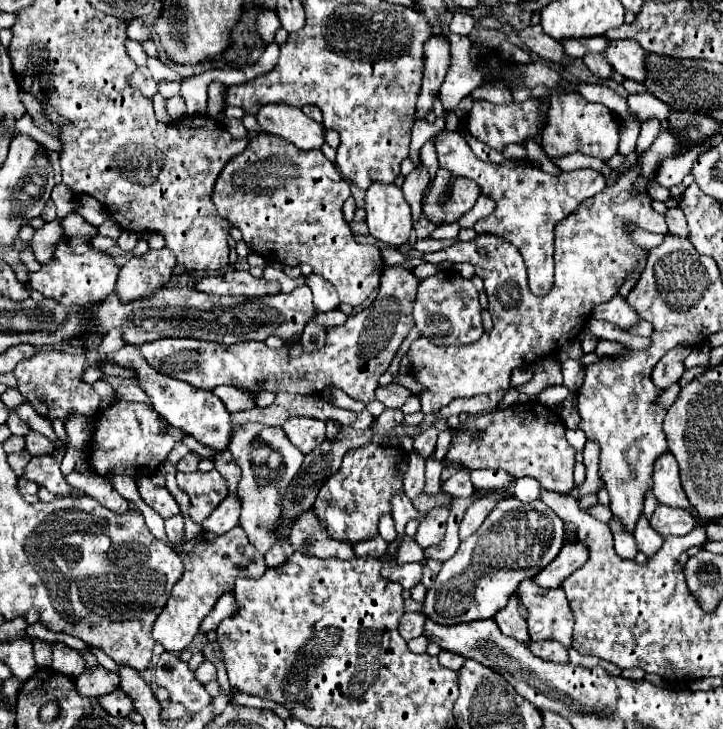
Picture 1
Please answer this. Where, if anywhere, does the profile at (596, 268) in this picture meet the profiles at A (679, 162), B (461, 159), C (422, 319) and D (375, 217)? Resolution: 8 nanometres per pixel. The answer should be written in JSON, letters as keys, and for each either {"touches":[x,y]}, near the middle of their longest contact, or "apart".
{"A":{"touches":[670,158]},"B":{"touches":[553,247]},"C":{"touches":[452,344]},"D":"apart"}

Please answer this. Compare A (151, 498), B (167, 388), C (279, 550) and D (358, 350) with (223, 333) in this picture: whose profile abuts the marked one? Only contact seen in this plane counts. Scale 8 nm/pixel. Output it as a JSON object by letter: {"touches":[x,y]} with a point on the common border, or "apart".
{"A":"apart","B":{"touches":[133,343]},"C":"apart","D":{"touches":[202,339]}}

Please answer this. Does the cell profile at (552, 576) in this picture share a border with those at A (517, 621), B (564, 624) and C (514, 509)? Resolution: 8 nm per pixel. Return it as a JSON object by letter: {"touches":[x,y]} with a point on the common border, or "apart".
{"A":"apart","B":{"touches":[543,586]},"C":{"touches":[554,557]}}

